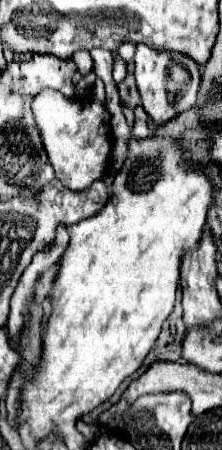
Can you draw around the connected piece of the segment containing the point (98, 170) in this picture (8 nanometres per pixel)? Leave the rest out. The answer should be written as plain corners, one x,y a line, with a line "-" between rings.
43,90
33,98
31,108
55,178
73,192
83,192
89,184
101,180
111,156
111,114
105,104
83,104
65,98
61,92

